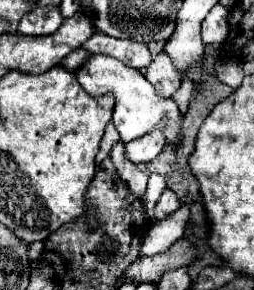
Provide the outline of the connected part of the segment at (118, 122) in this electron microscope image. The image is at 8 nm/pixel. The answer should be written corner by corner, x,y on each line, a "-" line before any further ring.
92,55
78,71
78,81
80,85
90,93
90,95
104,95
108,91
112,91
116,105
114,105
114,125
120,133
120,139
124,143
134,141
138,137
144,137
146,133
156,131
158,125
164,123
164,135
166,135
166,145
172,149
178,149
184,137
184,113
178,109
176,101
172,97
160,97
160,93
156,91
156,87
138,71
132,69
128,65
124,65
122,61
108,57
108,55

